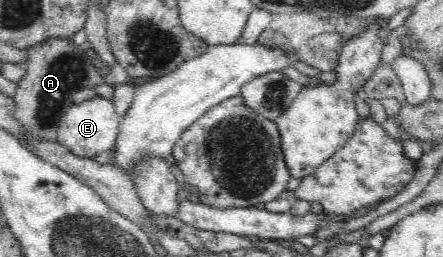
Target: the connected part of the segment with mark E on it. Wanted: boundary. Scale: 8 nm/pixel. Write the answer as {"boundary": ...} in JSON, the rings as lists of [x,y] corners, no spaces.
{"boundary":[[[98,96],[79,105],[74,104],[65,112],[58,130],[58,143],[75,158],[93,160],[98,155],[109,154],[114,150],[119,123],[120,116],[114,103]]]}

